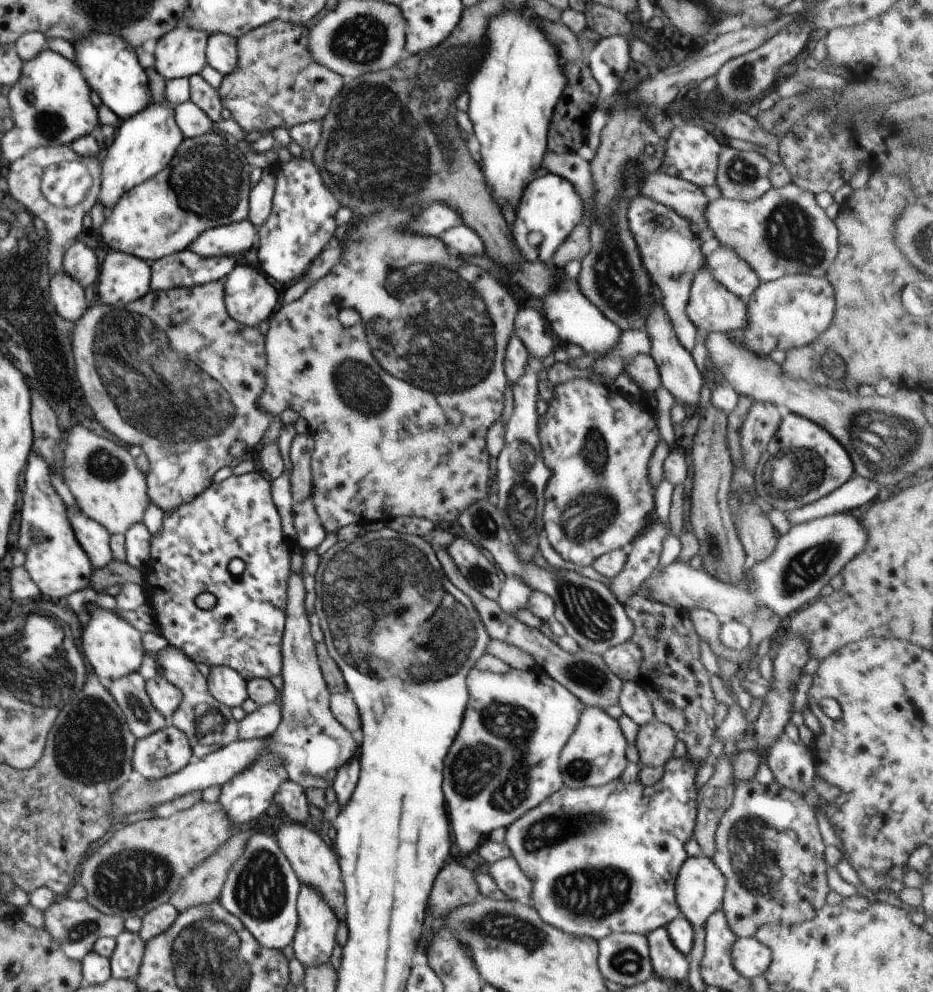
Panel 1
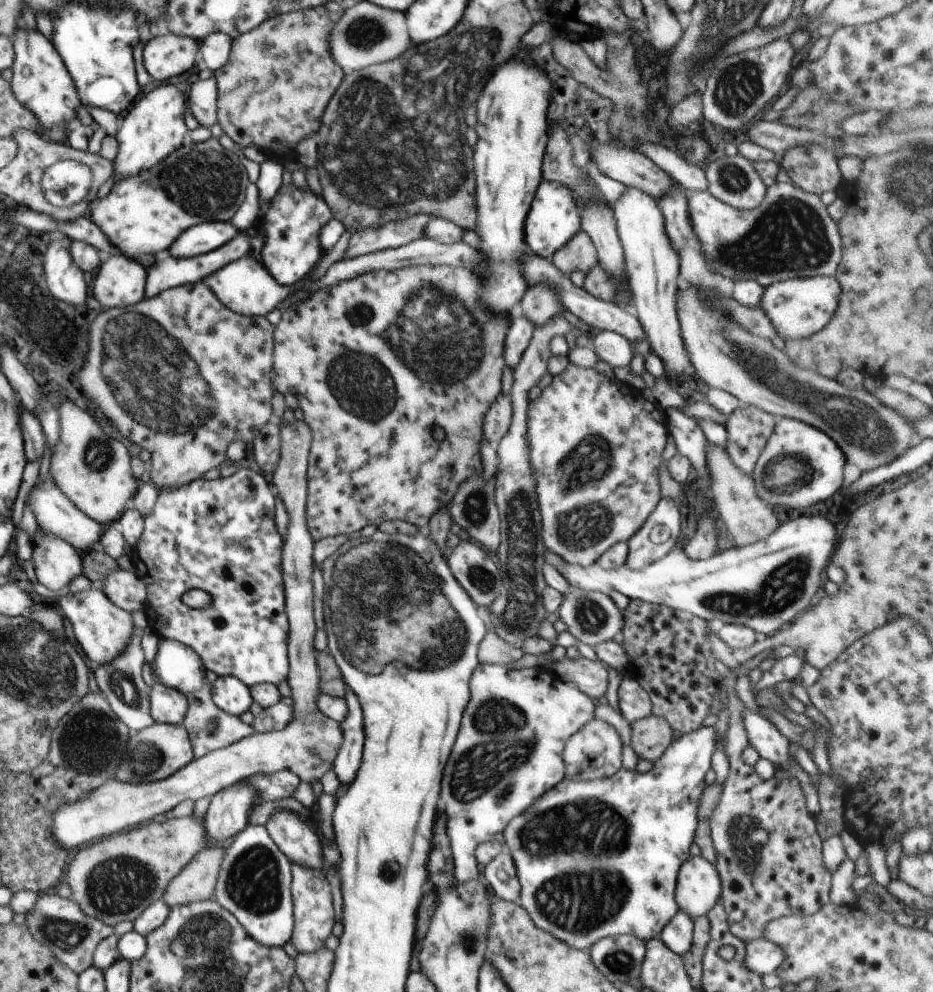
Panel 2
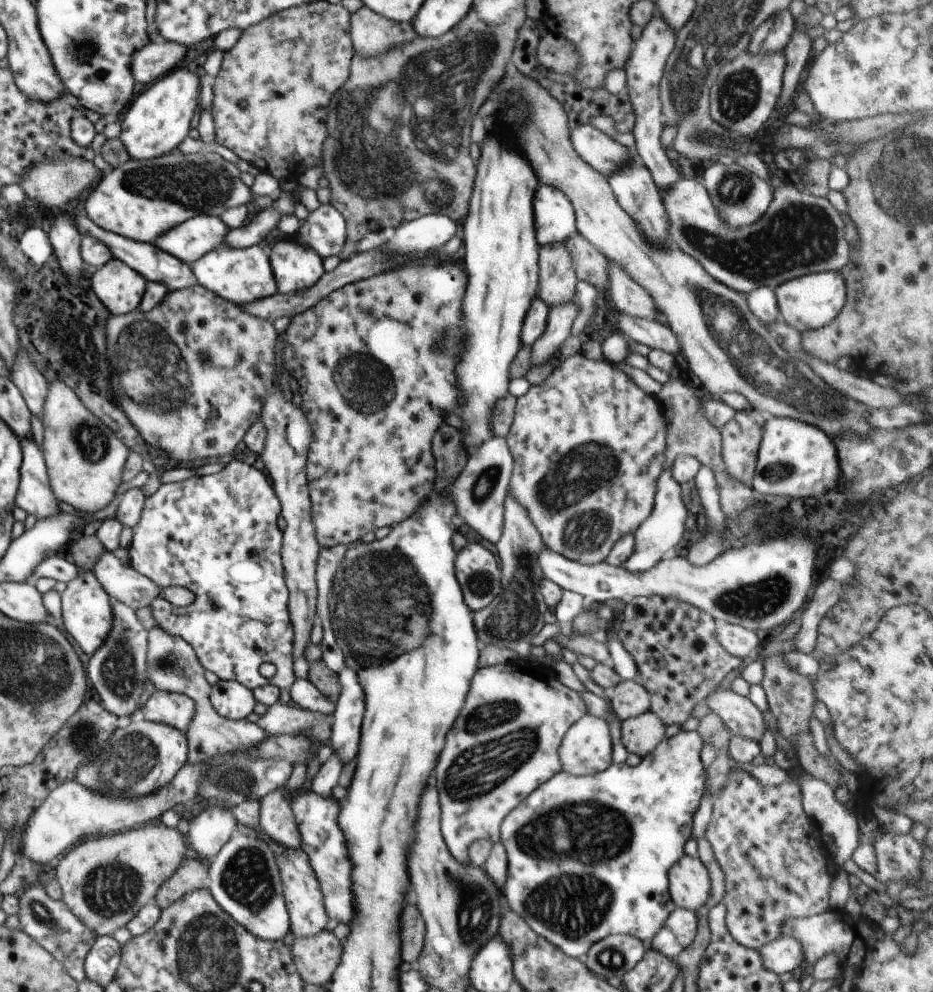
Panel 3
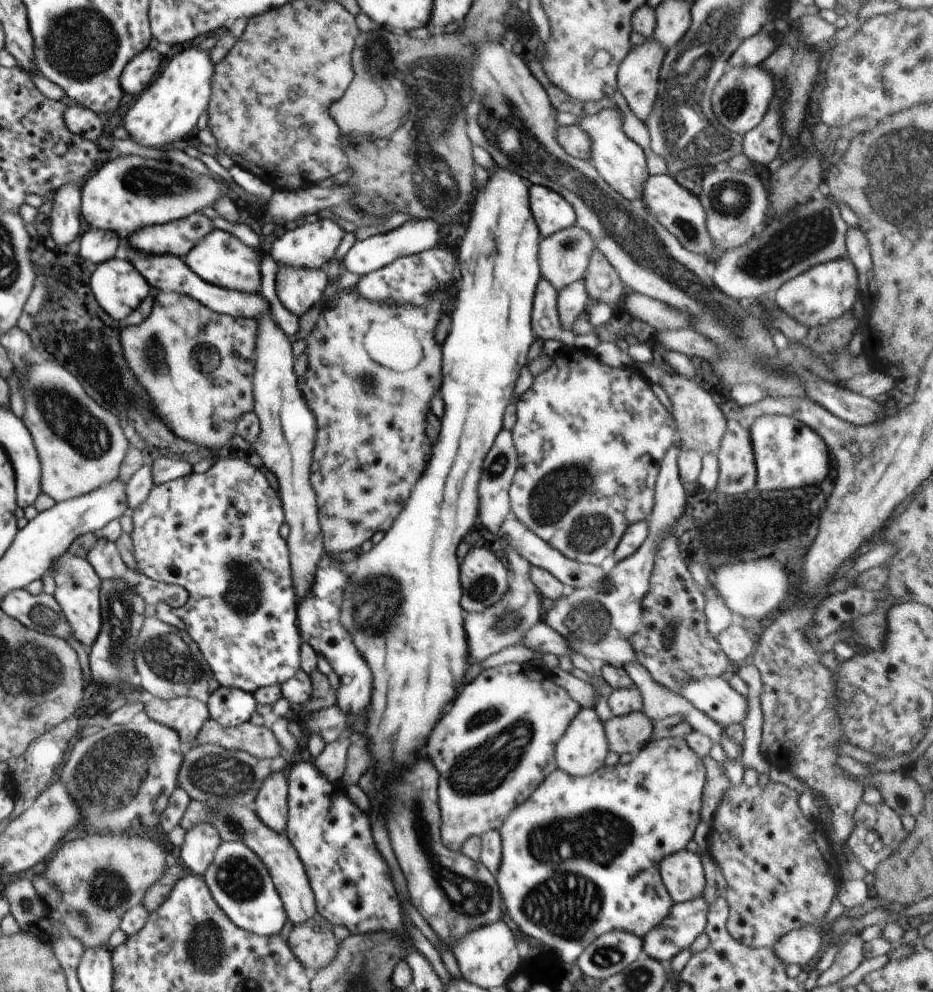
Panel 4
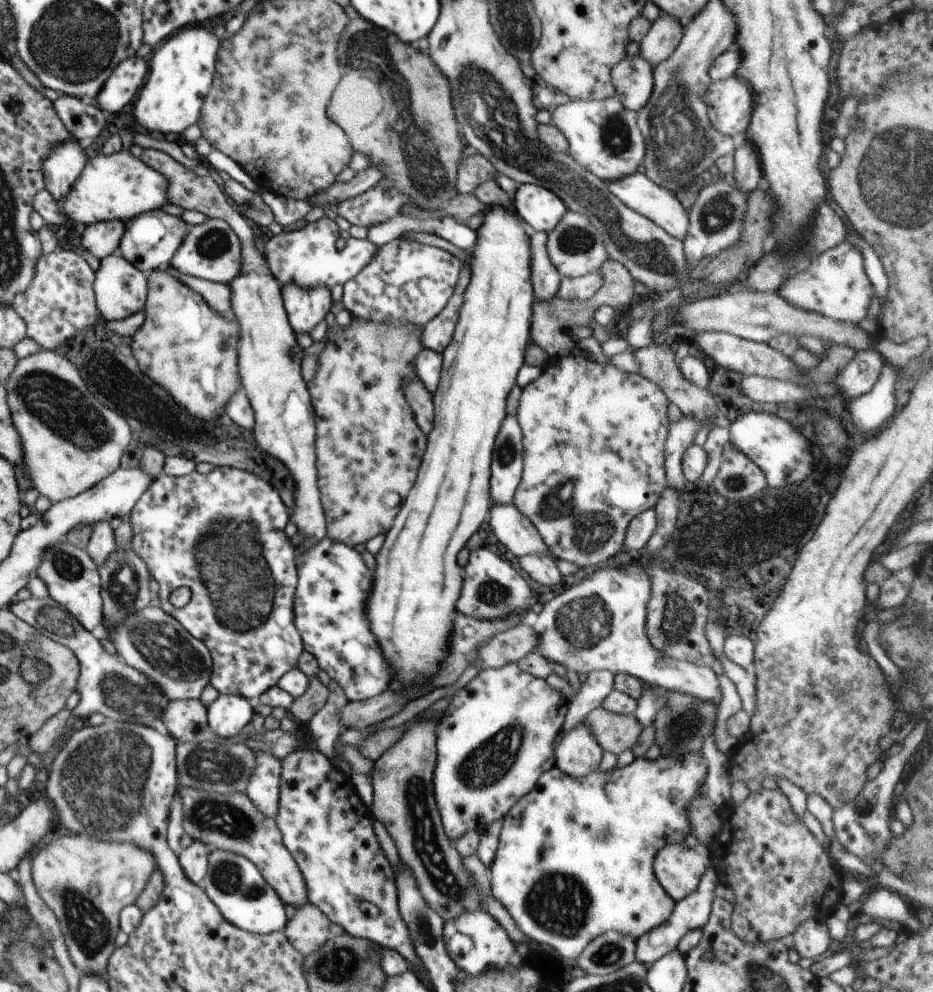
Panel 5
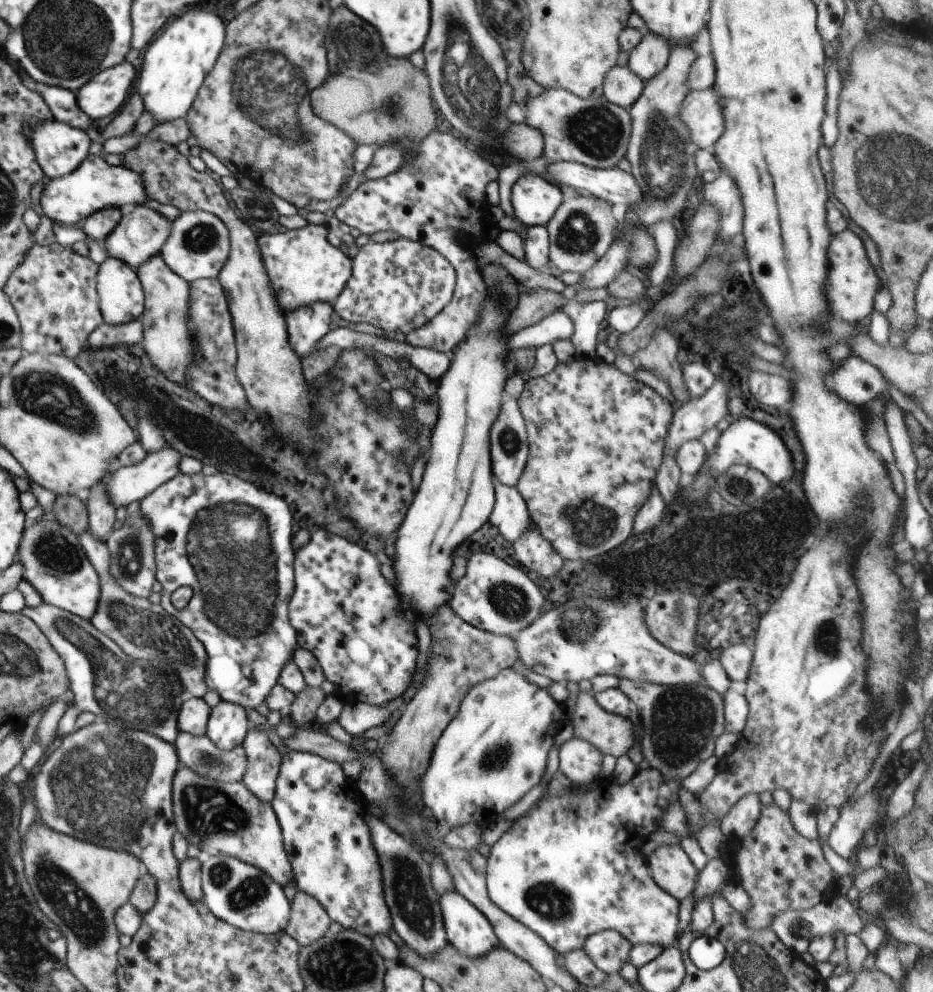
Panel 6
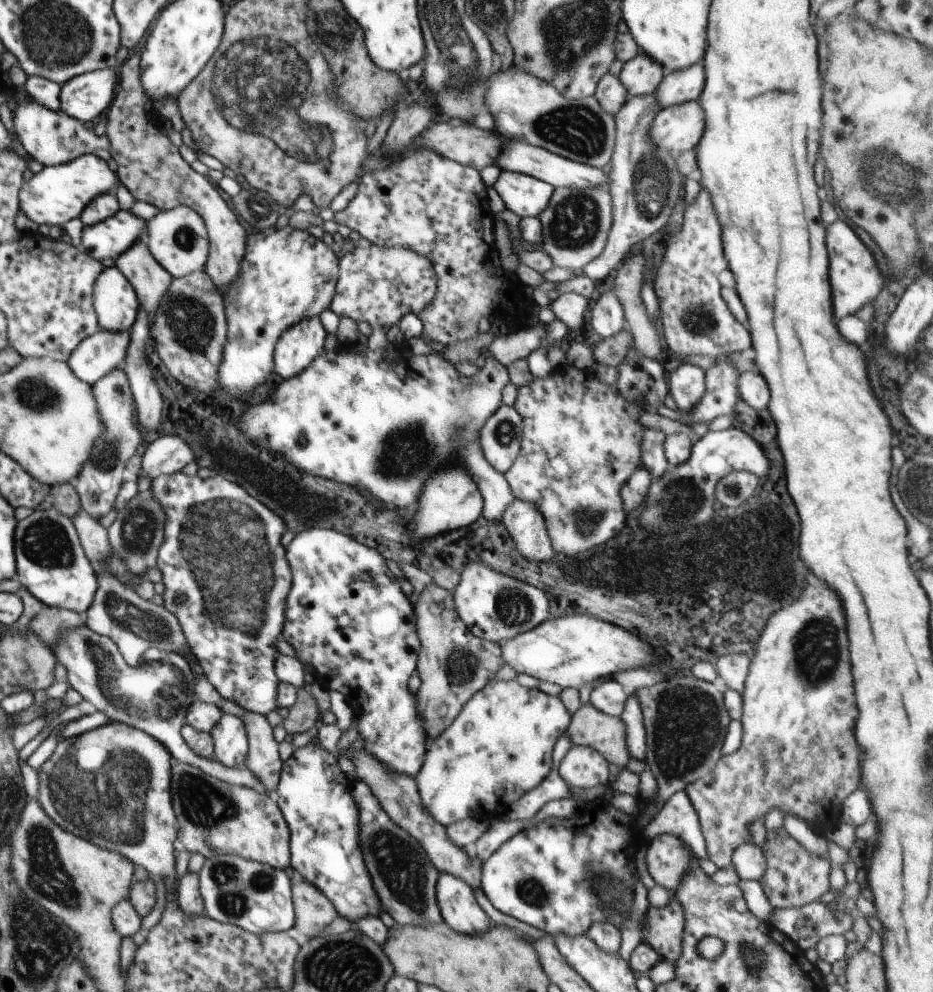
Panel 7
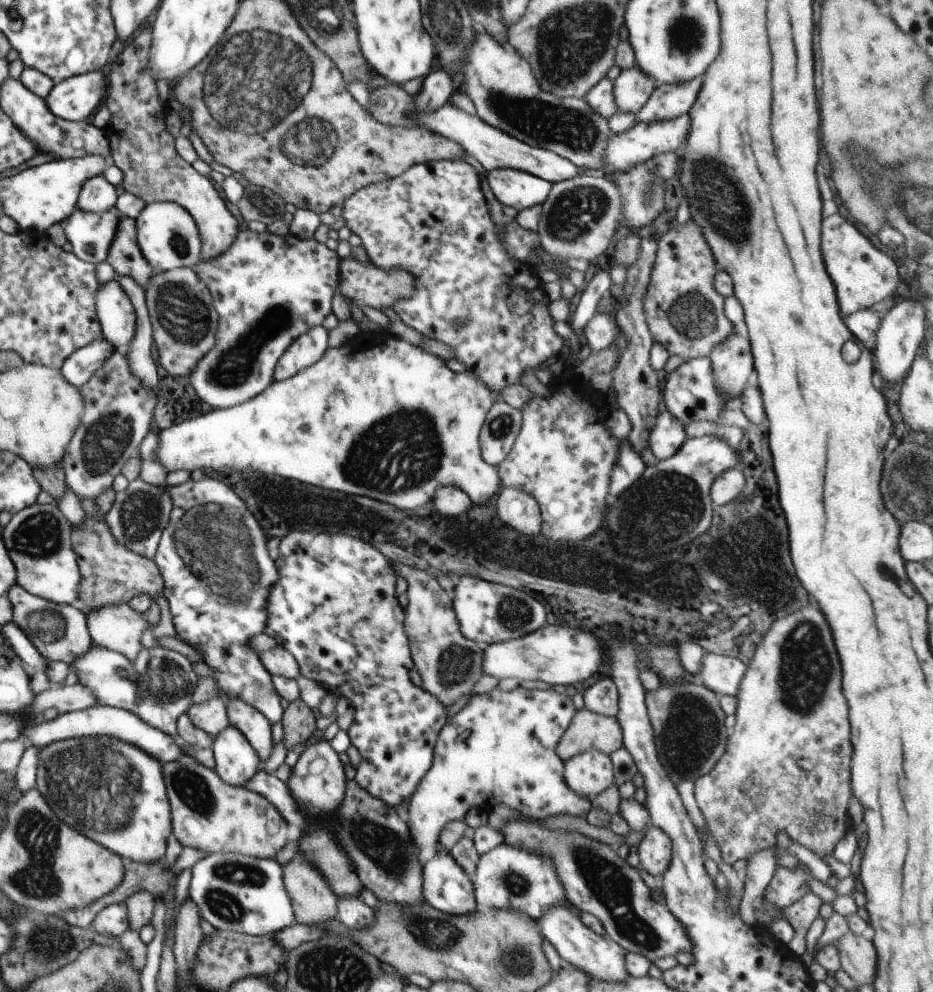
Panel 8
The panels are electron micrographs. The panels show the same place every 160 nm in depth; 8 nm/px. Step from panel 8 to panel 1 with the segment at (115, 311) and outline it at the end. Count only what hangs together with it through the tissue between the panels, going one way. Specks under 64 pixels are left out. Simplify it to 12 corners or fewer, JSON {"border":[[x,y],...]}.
{"border":[[107,250],[96,282],[103,306],[151,291],[151,265]]}

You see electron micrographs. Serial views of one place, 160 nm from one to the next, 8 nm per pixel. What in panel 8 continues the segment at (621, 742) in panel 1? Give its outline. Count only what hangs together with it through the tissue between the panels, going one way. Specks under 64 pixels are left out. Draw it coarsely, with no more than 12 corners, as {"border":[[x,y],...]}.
{"border":[[586,751],[563,763],[565,784],[594,798],[615,782],[611,758]]}

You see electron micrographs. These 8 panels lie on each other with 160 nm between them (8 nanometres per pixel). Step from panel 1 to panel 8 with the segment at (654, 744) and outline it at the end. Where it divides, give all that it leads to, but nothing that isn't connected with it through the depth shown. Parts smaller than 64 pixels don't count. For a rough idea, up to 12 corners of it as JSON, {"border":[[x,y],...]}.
{"border":[[576,710],[556,752],[586,751],[622,748],[618,719]]}

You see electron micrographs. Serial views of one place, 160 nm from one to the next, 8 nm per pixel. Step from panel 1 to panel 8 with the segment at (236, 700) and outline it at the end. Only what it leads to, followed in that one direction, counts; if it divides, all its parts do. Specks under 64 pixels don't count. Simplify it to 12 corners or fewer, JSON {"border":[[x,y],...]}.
{"border":[[238,728],[212,746],[215,771],[242,787],[263,762]]}

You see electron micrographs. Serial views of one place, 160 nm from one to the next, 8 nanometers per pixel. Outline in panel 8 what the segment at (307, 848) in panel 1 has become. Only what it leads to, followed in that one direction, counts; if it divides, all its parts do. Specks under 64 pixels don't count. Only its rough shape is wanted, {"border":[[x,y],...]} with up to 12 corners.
{"border":[[229,695],[230,725],[244,733],[259,759],[274,748],[271,722]]}

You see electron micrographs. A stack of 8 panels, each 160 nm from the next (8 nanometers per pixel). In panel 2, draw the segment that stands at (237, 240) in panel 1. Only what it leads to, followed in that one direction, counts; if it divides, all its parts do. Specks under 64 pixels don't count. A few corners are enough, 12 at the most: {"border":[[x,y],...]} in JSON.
{"border":[[232,221],[187,228],[166,254],[200,256],[229,243]]}

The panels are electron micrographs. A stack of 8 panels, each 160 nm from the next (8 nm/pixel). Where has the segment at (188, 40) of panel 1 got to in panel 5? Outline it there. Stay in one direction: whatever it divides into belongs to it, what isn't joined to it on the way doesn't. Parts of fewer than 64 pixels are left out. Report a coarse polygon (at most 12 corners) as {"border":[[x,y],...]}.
{"border":[[136,55],[106,79],[97,106],[107,116],[135,100],[149,66]]}

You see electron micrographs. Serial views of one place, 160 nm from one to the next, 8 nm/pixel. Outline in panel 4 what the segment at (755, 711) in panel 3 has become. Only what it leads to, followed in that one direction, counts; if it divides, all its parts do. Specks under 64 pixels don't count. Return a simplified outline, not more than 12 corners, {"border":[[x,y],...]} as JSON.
{"border":[[727,677],[688,681],[679,694],[724,728],[748,699]]}

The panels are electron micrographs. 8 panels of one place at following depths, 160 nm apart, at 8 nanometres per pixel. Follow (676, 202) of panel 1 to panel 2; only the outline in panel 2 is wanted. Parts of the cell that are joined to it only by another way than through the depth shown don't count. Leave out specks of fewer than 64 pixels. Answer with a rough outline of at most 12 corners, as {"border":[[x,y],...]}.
{"border":[[589,140],[600,172],[656,202],[677,184],[646,155]]}

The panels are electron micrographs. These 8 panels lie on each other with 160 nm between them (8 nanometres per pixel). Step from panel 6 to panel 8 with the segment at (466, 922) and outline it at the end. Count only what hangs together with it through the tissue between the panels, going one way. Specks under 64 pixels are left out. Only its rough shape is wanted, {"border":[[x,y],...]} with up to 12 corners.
{"border":[[448,852],[423,866],[426,903],[476,912],[473,883]]}

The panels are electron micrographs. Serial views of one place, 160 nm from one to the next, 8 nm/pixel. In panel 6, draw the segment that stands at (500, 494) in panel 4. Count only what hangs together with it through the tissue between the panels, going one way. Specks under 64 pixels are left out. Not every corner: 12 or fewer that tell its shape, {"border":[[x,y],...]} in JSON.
{"border":[[504,394],[492,424],[492,472],[515,487],[527,463],[517,399]]}

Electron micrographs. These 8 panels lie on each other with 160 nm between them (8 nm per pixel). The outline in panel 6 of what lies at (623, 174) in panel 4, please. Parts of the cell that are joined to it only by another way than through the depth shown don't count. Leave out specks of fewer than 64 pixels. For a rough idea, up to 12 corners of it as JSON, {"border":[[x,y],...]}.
{"border":[[547,89],[523,110],[544,162],[611,169],[631,114],[604,96]]}

